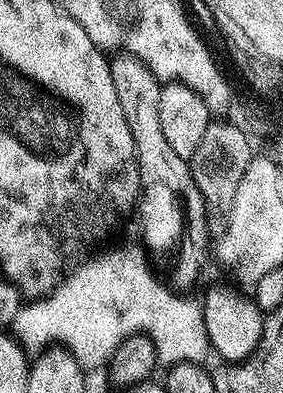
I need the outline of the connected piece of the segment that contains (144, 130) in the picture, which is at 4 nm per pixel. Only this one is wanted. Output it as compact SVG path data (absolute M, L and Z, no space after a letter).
M114 56L109 59L112 72L112 84L116 87L116 96L120 96L120 108L124 112L124 120L132 132L134 152L138 159L138 174L143 183L163 185L170 188L182 206L185 218L184 238L196 249L206 246L206 218L208 211L204 196L200 196L200 188L196 188L196 180L192 180L190 163L185 158L176 156L176 152L164 140L164 132L160 132L160 110L158 101L162 86L160 80L141 61L129 56Z

